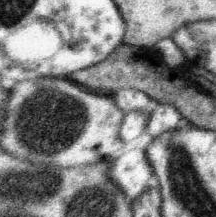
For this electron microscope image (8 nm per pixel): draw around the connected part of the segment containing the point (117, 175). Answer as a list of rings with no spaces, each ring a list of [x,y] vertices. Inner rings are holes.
[[[131,150],[108,161],[107,178],[118,187],[122,185],[126,197],[135,199],[148,188],[153,169],[144,152]]]

